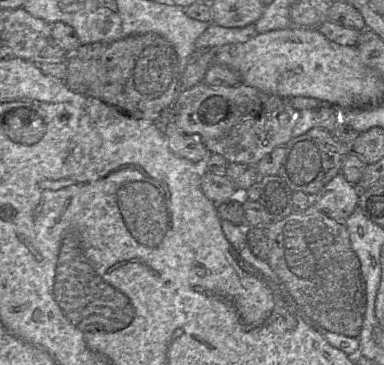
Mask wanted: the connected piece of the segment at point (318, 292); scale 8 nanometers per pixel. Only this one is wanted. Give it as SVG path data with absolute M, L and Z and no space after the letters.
M315 204L303 212L265 226L270 251L267 262L297 305L321 327L348 337L360 334L364 320L366 294L360 261L353 251L349 231Z

